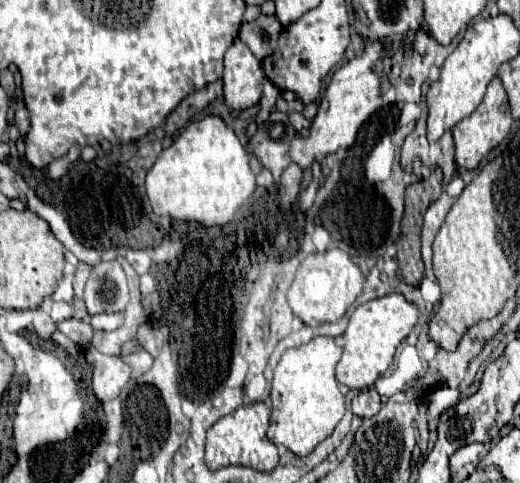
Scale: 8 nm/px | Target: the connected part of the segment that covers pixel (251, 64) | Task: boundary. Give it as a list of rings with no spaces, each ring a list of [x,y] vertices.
[[[236,38],[224,54],[224,102],[234,110],[246,110],[260,102],[262,84],[266,76],[262,62],[250,52],[250,48]]]

